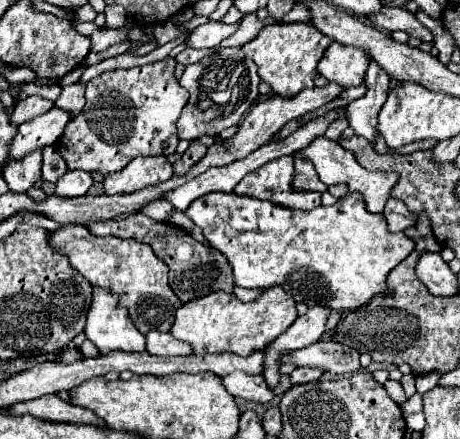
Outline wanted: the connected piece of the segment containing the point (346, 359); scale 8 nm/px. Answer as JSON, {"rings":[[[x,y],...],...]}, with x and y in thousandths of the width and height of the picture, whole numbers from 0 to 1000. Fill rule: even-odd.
{"rings":[[[689,777],[676,790],[663,790],[654,800],[641,800],[641,804],[628,804],[624,813],[615,813],[615,827],[628,827],[628,822],[641,827],[646,836],[654,836],[654,831],[698,836],[728,854],[772,850],[785,841],[780,804],[733,777]]]}

